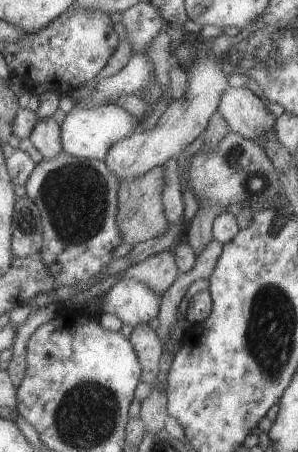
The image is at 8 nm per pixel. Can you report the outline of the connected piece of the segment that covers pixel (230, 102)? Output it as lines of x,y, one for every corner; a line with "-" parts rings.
247,87
226,89
218,110
227,120
231,131
258,144
262,136
276,126
275,114
265,106
258,92

